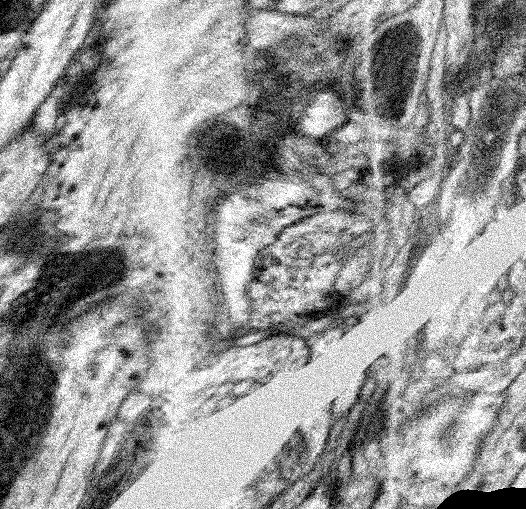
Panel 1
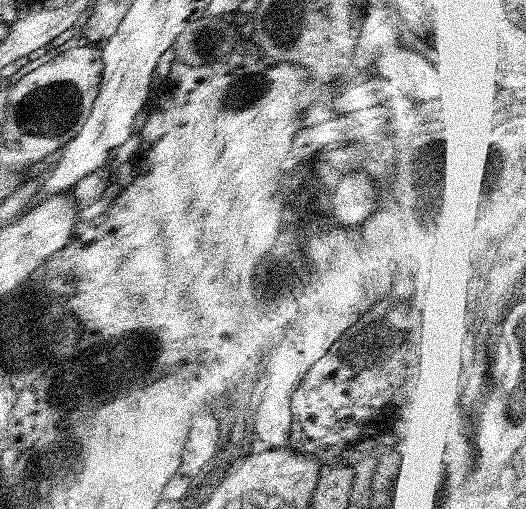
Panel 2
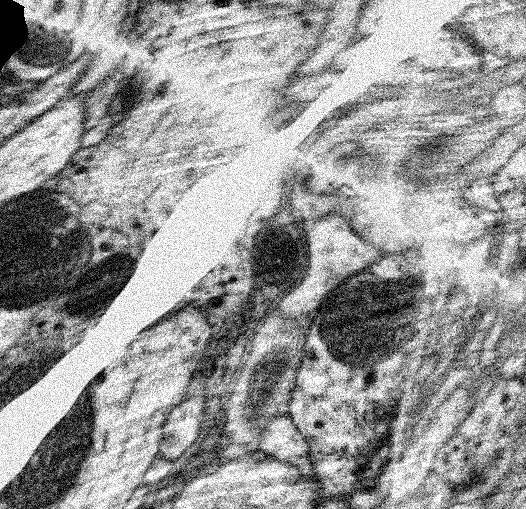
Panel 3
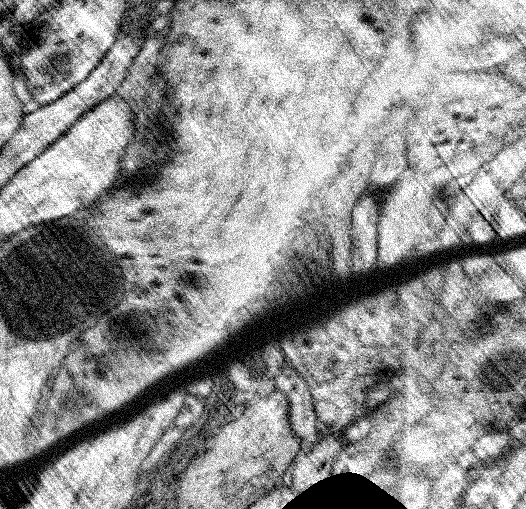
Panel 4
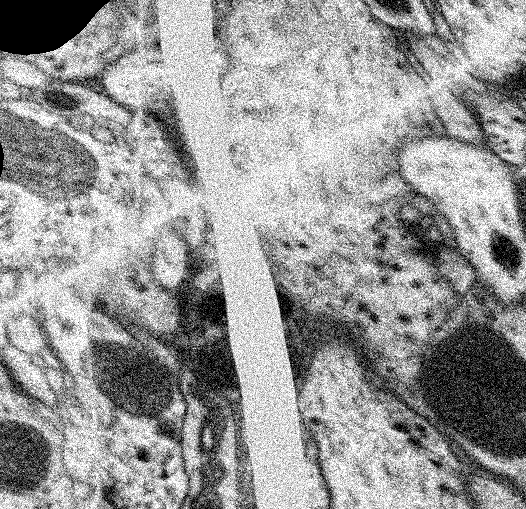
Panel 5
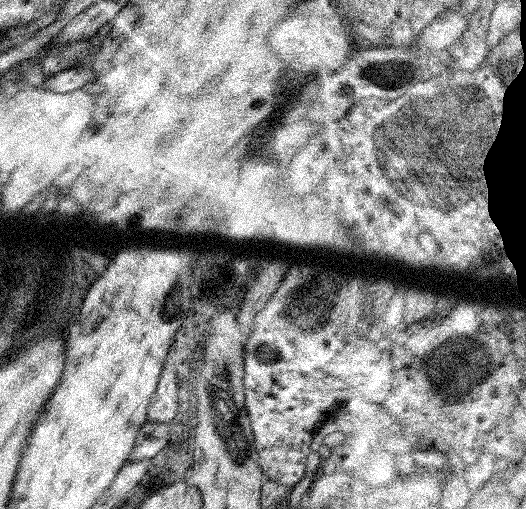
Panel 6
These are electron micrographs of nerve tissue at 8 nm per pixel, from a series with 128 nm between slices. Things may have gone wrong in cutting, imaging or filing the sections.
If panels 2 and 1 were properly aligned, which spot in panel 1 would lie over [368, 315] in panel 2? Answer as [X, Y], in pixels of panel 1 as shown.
[322, 207]

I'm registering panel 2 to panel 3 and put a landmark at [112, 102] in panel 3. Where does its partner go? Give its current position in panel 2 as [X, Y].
[119, 168]

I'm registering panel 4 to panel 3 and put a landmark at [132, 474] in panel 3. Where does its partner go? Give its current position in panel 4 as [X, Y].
[155, 422]

